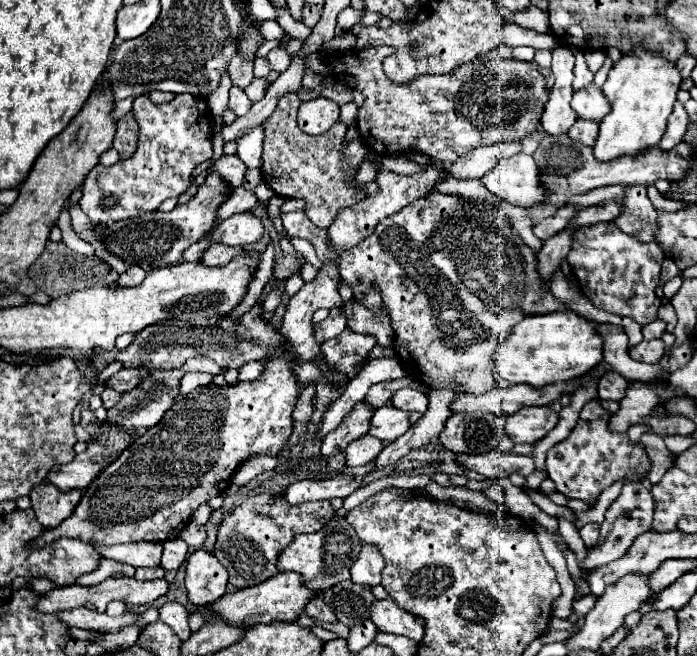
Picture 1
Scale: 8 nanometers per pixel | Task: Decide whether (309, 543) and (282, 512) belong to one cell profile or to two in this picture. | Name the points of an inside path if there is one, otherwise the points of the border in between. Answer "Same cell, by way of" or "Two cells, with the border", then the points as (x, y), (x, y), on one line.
Two cells, with the border (279, 571), (278, 561), (280, 554), (284, 551), (284, 548), (287, 548), (292, 543), (296, 536), (319, 532), (337, 516)

